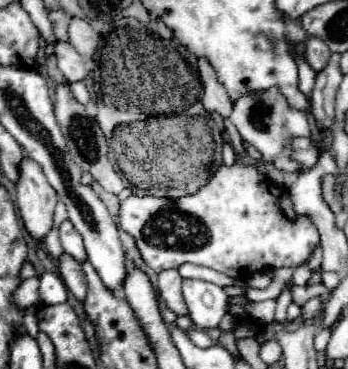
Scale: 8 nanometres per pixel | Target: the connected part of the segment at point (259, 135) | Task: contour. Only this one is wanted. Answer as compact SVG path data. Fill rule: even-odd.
M268 88L262 92L246 92L246 96L240 96L234 102L234 110L230 114L230 122L238 128L240 136L252 144L264 158L264 162L272 164L274 168L282 170L282 172L302 172L302 164L298 164L298 160L292 158L294 146L292 140L302 136L302 138L310 138L310 122L308 122L308 112L306 110L296 110L290 108L288 100L282 96L282 92L278 92L278 88Z

